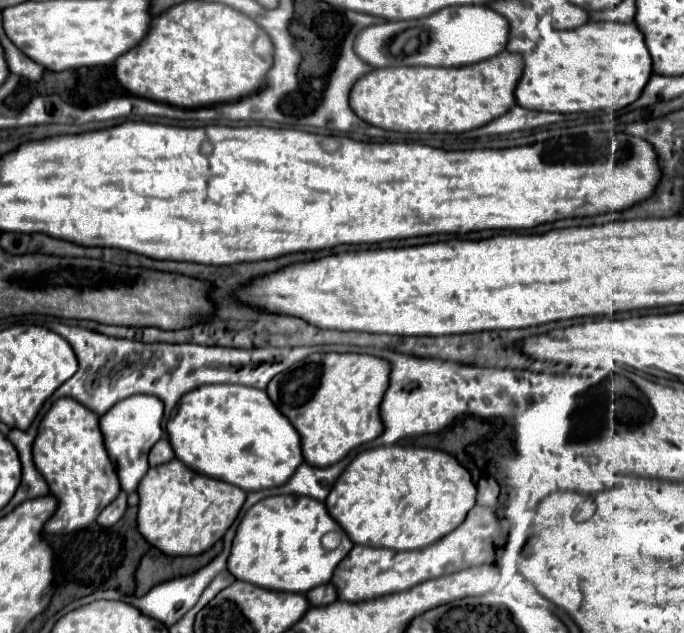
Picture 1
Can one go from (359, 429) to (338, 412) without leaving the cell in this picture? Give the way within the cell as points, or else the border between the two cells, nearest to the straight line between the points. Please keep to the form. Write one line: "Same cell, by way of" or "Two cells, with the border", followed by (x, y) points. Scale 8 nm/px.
Same cell, by way of (358, 430)

